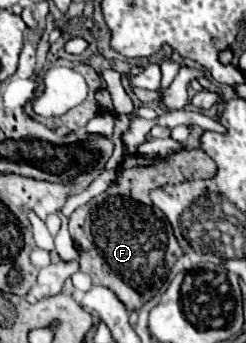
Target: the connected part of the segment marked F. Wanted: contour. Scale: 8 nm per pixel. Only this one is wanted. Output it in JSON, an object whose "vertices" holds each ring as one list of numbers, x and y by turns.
{"vertices":[[181,149,157,161,121,163,119,183,95,199,95,209,77,209,69,217,69,233,79,249,79,271,87,273,95,285,111,289,129,311,139,311,159,293,177,255,183,255,169,221,149,199,149,191,165,183,211,179,215,173,217,165,201,149]]}

